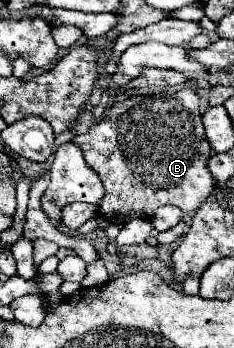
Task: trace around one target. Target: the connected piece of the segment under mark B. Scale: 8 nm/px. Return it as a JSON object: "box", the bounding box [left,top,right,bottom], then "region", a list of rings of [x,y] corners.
{"box":[73,86,215,224],"region":[[[189,86],[149,96],[143,94],[127,96],[121,102],[115,102],[107,110],[105,118],[97,122],[87,134],[75,136],[73,144],[77,144],[83,150],[85,162],[99,174],[105,186],[105,196],[97,206],[97,210],[99,216],[103,216],[113,224],[125,224],[131,218],[149,220],[155,214],[155,210],[165,204],[179,206],[183,212],[195,212],[215,188],[215,180],[207,166],[211,158],[211,146],[205,138],[201,122],[199,96],[195,88]]]}

